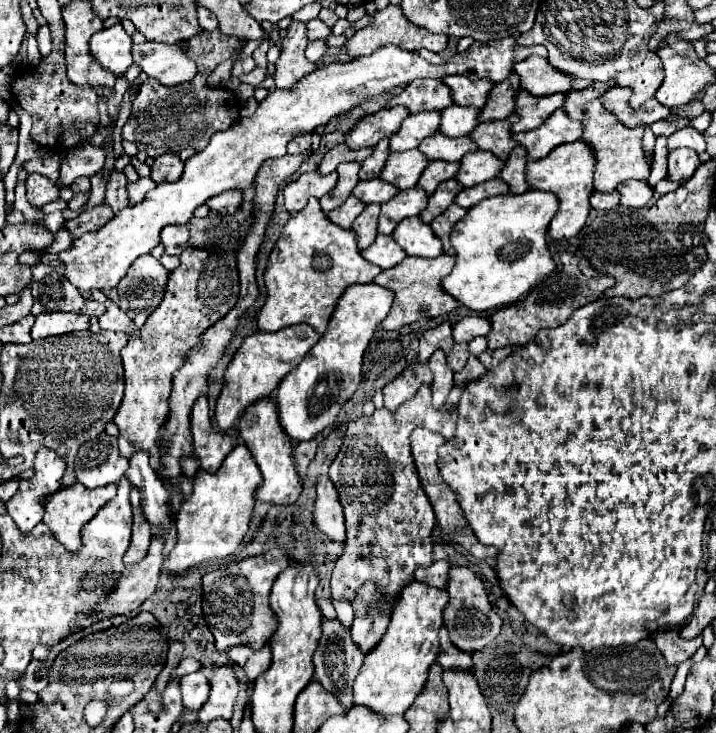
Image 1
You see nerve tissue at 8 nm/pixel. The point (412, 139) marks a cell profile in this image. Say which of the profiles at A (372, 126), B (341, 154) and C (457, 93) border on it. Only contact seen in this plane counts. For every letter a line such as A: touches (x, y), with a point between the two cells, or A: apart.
A: touches (400, 126)
B: apart
C: apart

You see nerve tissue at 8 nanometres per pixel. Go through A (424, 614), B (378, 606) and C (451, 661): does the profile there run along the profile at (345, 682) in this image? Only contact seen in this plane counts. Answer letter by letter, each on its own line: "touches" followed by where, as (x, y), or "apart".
A: touches (355, 679)
B: touches (355, 643)
C: apart

